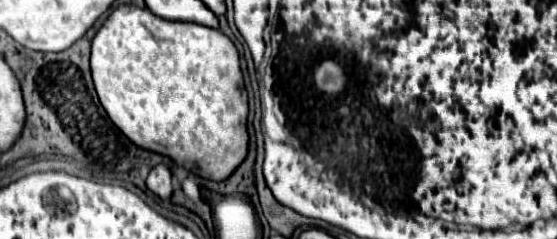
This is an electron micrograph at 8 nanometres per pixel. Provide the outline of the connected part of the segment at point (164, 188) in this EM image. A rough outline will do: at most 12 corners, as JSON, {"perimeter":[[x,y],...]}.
{"perimeter":[[156,164],[146,186],[160,198],[172,194],[172,174],[168,166]]}

